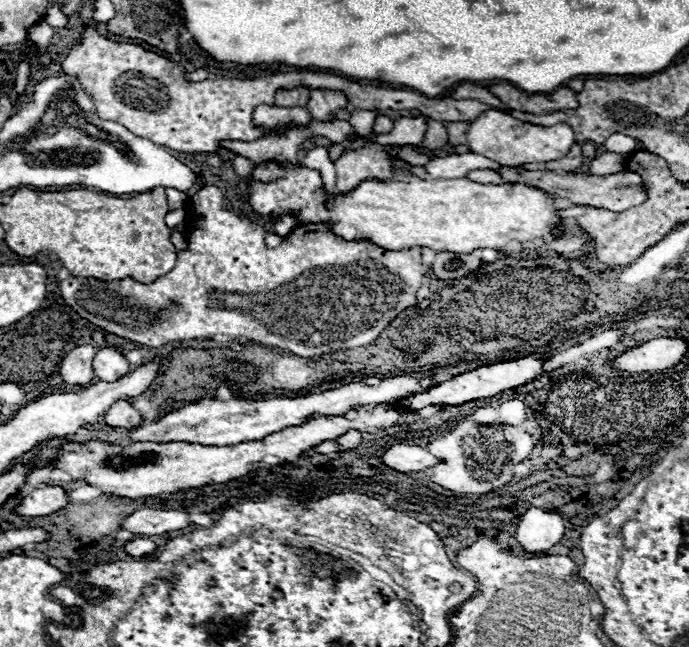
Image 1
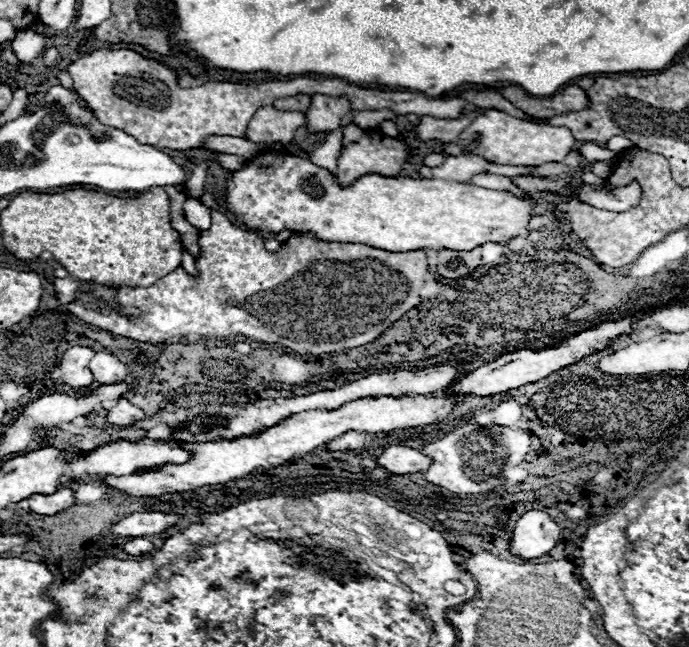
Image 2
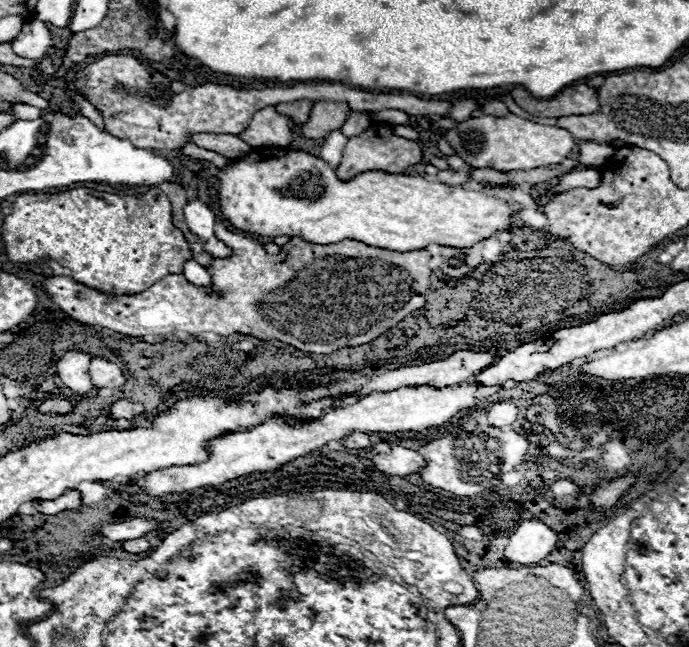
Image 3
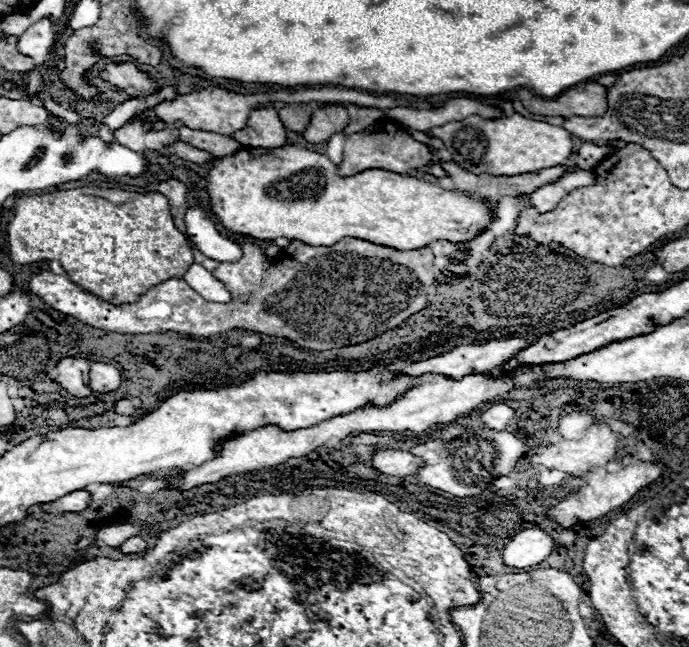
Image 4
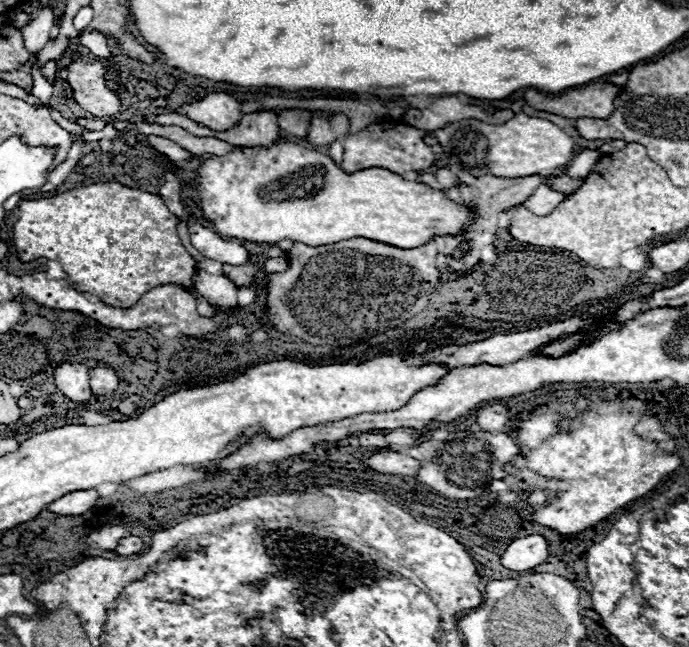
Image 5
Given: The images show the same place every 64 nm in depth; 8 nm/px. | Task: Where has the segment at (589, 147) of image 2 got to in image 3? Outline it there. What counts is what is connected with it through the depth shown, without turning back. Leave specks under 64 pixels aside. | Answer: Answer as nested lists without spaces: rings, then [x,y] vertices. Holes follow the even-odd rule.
[[[584,142],[580,146],[578,160],[586,166],[598,166],[604,164],[610,158],[610,146],[606,144],[594,144],[594,142]]]

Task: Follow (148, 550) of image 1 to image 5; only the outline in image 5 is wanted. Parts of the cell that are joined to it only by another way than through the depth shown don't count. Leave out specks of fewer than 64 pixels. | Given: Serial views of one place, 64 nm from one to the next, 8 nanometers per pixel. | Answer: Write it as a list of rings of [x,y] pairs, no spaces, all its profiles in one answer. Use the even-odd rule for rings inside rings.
[[[128,536],[122,538],[122,542],[116,546],[116,552],[122,556],[130,556],[130,554],[138,554],[146,544],[138,538],[138,536]]]

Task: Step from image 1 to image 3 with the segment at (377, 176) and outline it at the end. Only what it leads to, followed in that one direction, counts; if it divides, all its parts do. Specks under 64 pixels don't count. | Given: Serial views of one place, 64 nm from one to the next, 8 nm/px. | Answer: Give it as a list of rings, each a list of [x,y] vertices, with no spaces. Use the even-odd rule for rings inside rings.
[[[372,124],[366,132],[348,140],[348,144],[344,148],[344,154],[342,154],[342,160],[336,168],[336,174],[338,174],[340,180],[350,180],[350,178],[354,178],[362,172],[368,172],[368,170],[382,170],[382,172],[388,172],[388,174],[402,174],[408,166],[414,166],[420,160],[422,160],[422,150],[416,142],[394,136],[390,126],[386,126],[386,124]]]

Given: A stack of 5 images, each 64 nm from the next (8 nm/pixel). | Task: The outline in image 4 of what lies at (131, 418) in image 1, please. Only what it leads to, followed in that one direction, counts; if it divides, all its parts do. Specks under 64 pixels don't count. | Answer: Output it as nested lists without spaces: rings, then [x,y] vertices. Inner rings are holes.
[[[132,398],[132,400],[118,400],[118,402],[116,402],[116,414],[130,416],[130,414],[134,414],[140,406],[142,406],[142,404],[140,404],[138,398]]]

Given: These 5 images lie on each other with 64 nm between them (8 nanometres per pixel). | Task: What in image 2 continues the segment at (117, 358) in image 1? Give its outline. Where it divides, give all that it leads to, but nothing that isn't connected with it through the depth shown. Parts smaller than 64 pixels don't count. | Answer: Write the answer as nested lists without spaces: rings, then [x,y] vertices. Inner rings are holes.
[[[106,350],[94,354],[90,362],[90,370],[94,374],[94,382],[98,384],[100,382],[122,382],[128,376],[128,366]]]

